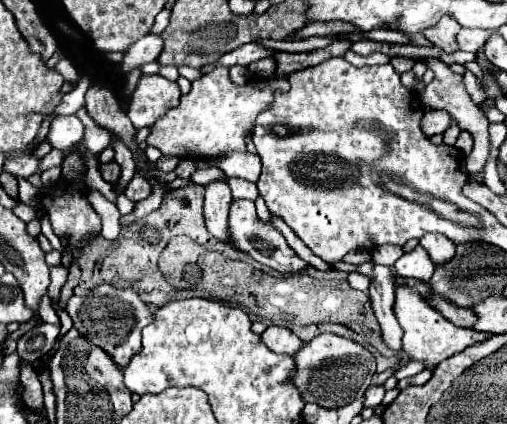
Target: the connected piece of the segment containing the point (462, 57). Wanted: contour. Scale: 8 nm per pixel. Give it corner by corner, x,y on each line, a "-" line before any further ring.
457,51
454,54
442,53
440,59
446,64
451,65
453,63
465,64
467,62
475,61
476,55
471,52

